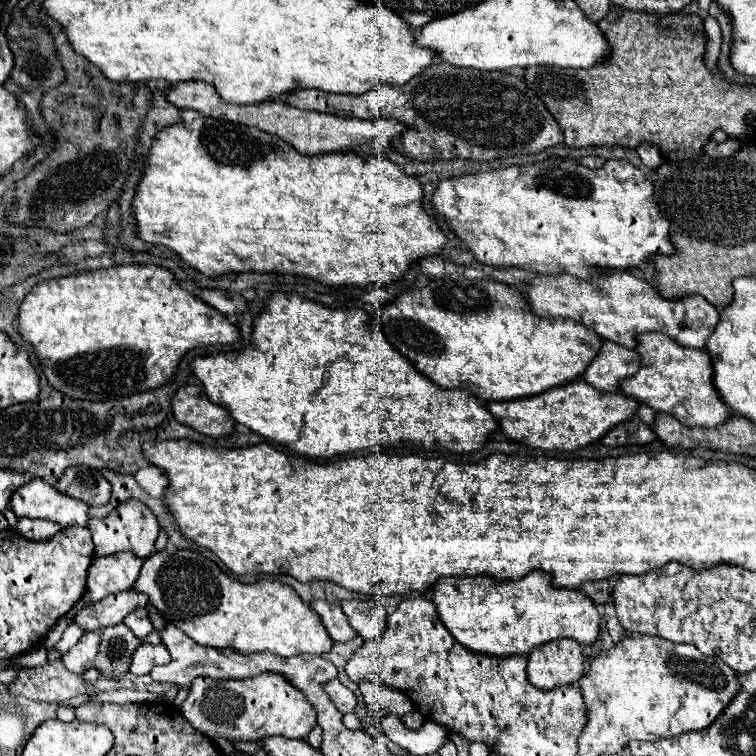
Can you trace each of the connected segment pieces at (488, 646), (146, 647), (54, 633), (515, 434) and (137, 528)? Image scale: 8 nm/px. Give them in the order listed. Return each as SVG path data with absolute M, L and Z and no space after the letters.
M536 570L518 580L498 582L490 576L442 578L434 584L434 604L442 624L468 650L490 656L528 654L532 648L556 640L572 638L592 646L600 638L600 612L582 590L554 588L550 576Z
M140 644L140 648L136 648L136 652L132 654L128 672L142 676L142 674L148 674L154 666L166 664L168 660L170 656L164 644Z
M62 616L62 618L58 620L58 624L56 624L56 626L54 626L54 628L52 628L50 632L48 632L48 636L46 636L48 640L44 642L44 646L46 646L46 648L50 648L50 646L54 646L54 644L56 644L56 642L58 642L58 640L62 638L62 634L64 634L64 630L66 630L66 628L68 628L68 624L70 624L70 622L66 622L64 618L66 618L66 616Z
M572 380L564 386L556 386L536 396L508 402L490 402L488 410L500 422L500 430L516 442L542 450L574 452L600 440L616 424L630 420L636 414L638 406L640 402L636 398L630 398L622 392L600 392L584 380Z
M128 500L114 508L106 518L90 518L88 520L88 530L92 532L94 540L94 554L96 556L110 556L118 552L132 552L138 558L146 558L154 552L154 542L158 538L160 526L152 510L142 504L140 500Z

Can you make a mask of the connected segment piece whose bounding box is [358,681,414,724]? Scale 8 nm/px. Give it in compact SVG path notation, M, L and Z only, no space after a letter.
M362 681L358 687L364 700L364 706L370 710L370 716L380 724L388 714L408 714L414 710L414 704L398 690L388 688L384 684L373 684Z

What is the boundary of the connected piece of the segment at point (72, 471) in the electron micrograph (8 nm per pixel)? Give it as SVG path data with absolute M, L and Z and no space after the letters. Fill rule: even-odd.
M72 466L58 480L56 490L86 502L88 506L102 506L110 500L110 484L98 472L86 466Z

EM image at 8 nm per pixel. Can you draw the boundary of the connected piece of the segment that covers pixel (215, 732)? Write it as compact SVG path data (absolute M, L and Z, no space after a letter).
M258 674L244 680L196 678L188 698L180 704L184 718L208 738L226 740L264 740L268 736L306 738L316 726L316 710L300 690L280 674Z

